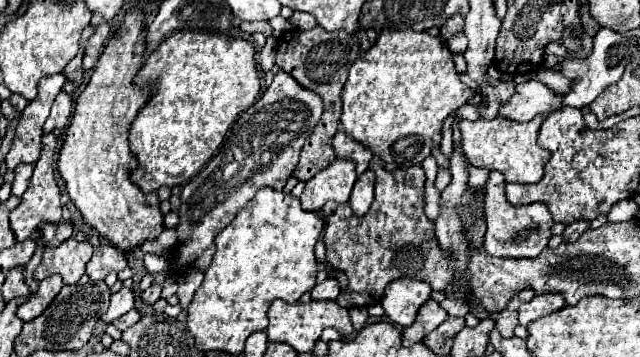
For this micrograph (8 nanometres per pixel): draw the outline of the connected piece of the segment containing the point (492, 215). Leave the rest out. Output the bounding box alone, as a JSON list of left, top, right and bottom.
[484,171,554,257]

